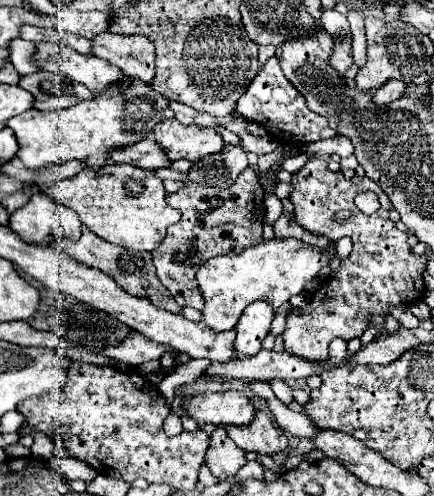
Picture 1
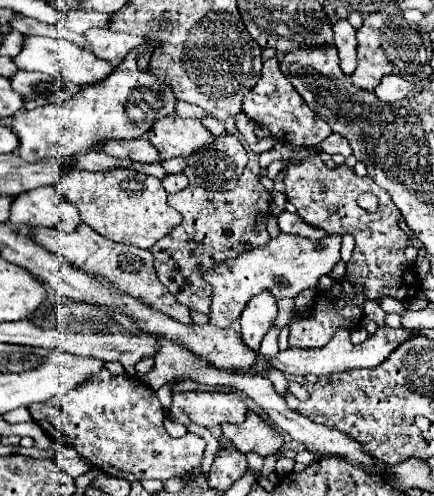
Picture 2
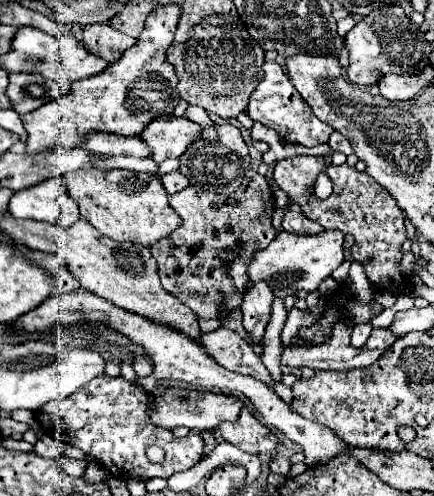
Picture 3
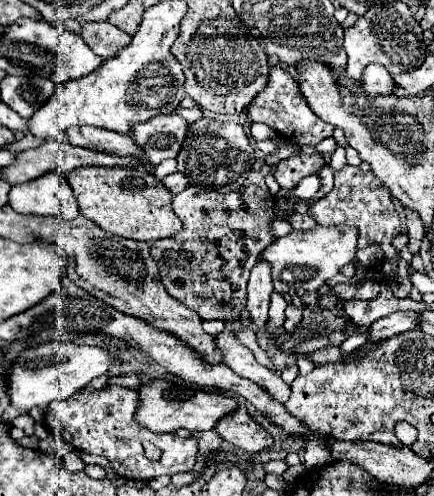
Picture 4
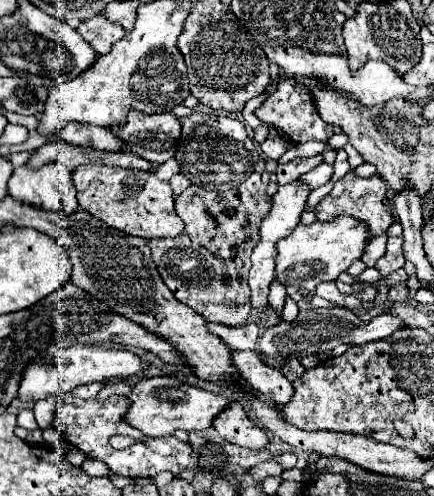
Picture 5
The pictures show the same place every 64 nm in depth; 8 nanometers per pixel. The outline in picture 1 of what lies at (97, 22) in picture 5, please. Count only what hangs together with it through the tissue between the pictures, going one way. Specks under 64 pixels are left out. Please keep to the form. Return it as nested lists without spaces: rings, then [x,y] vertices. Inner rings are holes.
[[[102,32],[92,38],[92,54],[118,66],[126,76],[136,76],[144,82],[154,78],[154,44],[144,36]]]

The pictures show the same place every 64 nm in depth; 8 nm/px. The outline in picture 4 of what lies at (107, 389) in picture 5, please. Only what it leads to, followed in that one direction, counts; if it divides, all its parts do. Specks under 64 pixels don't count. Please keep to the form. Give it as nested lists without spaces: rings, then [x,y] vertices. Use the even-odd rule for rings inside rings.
[[[112,376],[108,380],[108,388],[110,388],[110,384],[112,386],[122,386],[122,388],[128,388],[128,390],[138,390],[140,380],[136,380],[134,376]]]

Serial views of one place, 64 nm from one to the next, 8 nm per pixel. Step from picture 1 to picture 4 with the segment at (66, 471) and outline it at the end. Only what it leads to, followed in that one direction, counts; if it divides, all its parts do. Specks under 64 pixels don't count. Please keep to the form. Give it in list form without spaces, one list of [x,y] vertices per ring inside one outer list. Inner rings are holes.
[[[78,450],[68,452],[68,454],[62,458],[62,462],[64,462],[64,468],[66,468],[68,472],[80,472],[80,470],[84,468],[84,462],[82,462]]]

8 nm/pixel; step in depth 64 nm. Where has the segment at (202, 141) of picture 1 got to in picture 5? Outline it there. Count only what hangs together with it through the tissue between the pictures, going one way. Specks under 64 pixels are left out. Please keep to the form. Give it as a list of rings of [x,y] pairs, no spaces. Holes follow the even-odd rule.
[[[128,112],[124,128],[110,128],[120,136],[126,150],[148,162],[164,164],[176,152],[180,138],[180,120],[170,112],[142,114]]]

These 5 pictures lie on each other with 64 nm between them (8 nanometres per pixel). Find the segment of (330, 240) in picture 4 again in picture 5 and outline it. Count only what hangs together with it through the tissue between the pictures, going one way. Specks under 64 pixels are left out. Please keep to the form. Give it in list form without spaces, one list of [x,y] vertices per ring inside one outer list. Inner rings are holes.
[[[338,216],[332,222],[318,220],[310,226],[300,224],[294,228],[294,232],[288,238],[278,242],[276,278],[286,286],[296,286],[300,290],[314,292],[314,288],[320,282],[336,280],[356,260],[360,260],[370,240],[372,236],[368,236],[368,228],[364,220],[356,220],[354,216]]]

